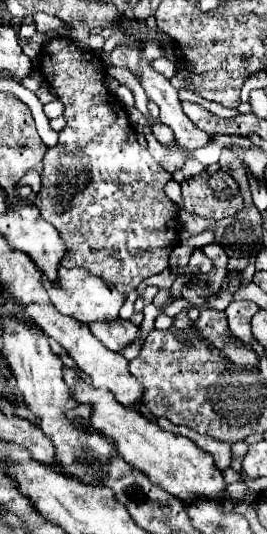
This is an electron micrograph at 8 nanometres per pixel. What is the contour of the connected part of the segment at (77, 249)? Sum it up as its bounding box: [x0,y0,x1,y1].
[35,95,179,295]

